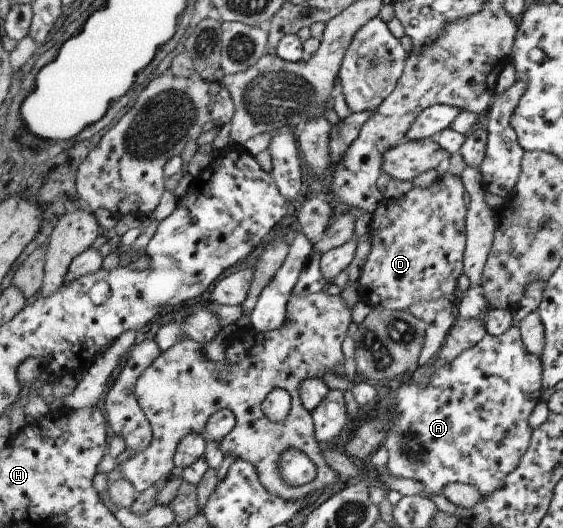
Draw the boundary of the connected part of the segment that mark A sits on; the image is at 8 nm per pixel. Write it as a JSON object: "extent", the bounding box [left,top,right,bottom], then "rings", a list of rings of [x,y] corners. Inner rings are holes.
{"extent":[383,324,543,496],"rings":[[[515,324],[511,327],[511,330],[505,332],[501,336],[493,336],[491,334],[485,335],[485,338],[481,340],[476,347],[470,348],[468,351],[463,352],[457,360],[452,360],[451,364],[445,364],[441,368],[437,368],[427,386],[421,386],[417,384],[415,380],[408,380],[403,384],[397,386],[397,394],[395,394],[395,404],[391,406],[391,428],[389,428],[389,436],[385,438],[383,446],[388,450],[389,460],[385,465],[386,468],[391,470],[393,476],[401,476],[403,478],[413,478],[413,480],[419,480],[424,484],[423,496],[433,496],[433,494],[443,494],[445,492],[445,486],[451,484],[451,482],[462,482],[463,484],[471,484],[478,489],[478,492],[483,495],[492,495],[497,488],[504,486],[505,480],[508,478],[516,468],[520,467],[521,461],[528,451],[530,444],[532,443],[533,428],[529,426],[530,416],[539,402],[541,402],[541,396],[543,394],[543,363],[542,356],[532,354],[529,352],[529,348],[525,348],[525,342],[522,338],[522,332],[519,324]]]}

